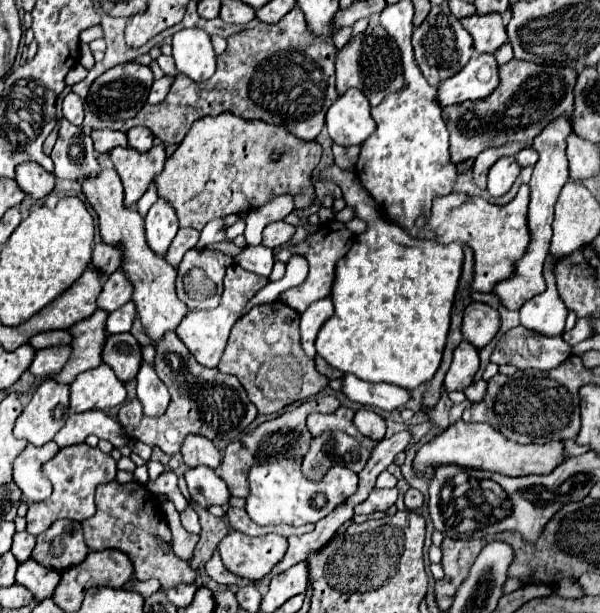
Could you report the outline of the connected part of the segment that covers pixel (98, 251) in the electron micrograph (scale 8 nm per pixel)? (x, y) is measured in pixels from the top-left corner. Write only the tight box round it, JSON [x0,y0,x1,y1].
[93,243,123,273]

